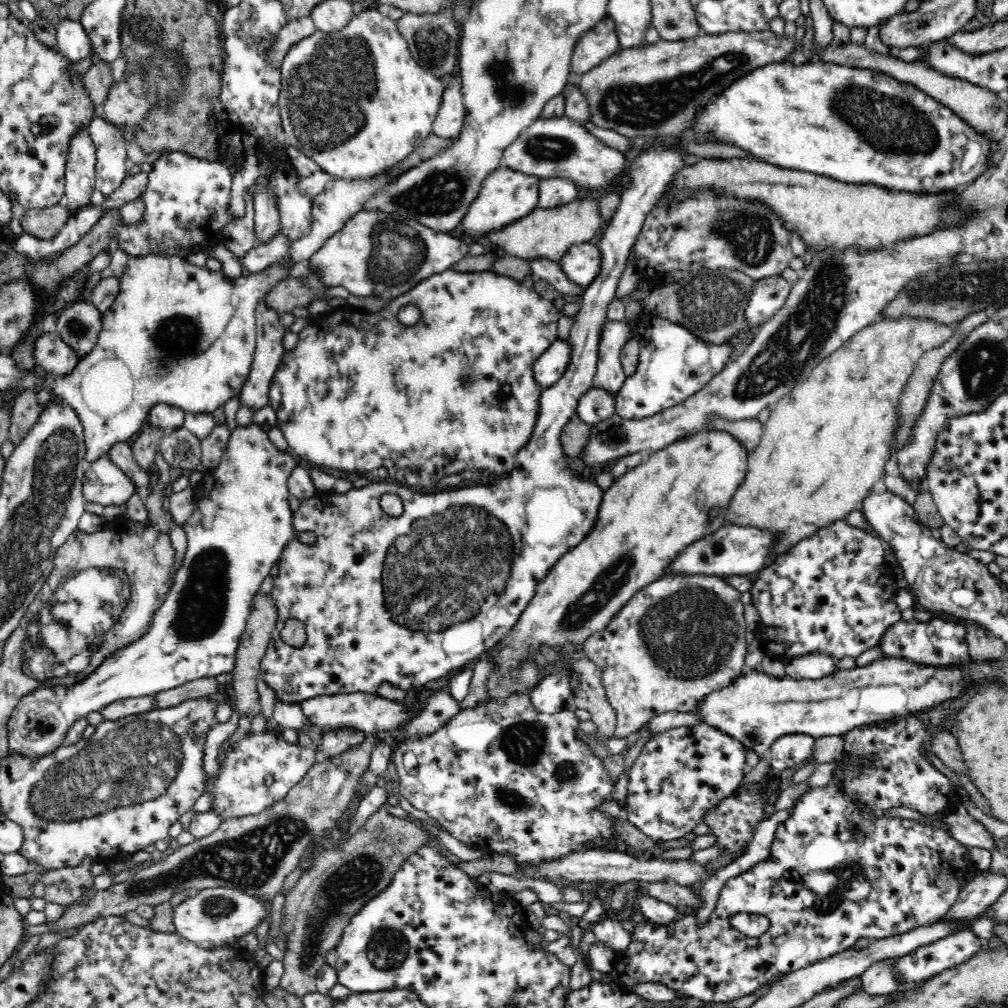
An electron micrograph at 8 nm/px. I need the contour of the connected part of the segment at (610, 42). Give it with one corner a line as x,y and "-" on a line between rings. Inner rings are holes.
608,18
602,19
594,28
580,36
572,56
572,74
576,77
583,75
619,49
614,21

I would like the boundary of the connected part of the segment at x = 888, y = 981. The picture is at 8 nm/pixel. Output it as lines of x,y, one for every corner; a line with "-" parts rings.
894,959
872,964
860,974
861,991
869,996
890,996
901,988
892,977

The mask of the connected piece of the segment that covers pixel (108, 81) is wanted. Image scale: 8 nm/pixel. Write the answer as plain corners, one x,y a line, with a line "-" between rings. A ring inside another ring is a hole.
94,57
93,65
83,74
83,86
89,90
89,97
96,108
104,104
110,86
114,84
114,75
110,62

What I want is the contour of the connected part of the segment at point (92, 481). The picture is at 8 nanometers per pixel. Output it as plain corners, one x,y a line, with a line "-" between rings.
105,455
90,465
83,480
84,499
103,507
122,507
137,490
136,483

